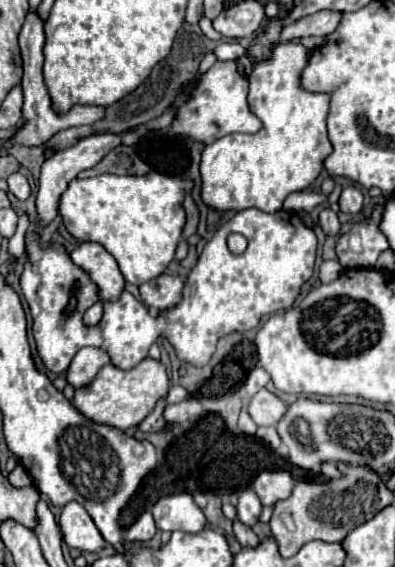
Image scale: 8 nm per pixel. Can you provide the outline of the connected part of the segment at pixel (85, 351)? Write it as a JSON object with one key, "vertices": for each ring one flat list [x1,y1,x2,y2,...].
{"vertices":[[82,348,82,350,78,350,78,354,72,360,72,364,66,372,66,380,74,388,88,386,96,378,96,374,100,372,100,368,108,362,110,362,110,358,104,350,100,350,100,348]]}

